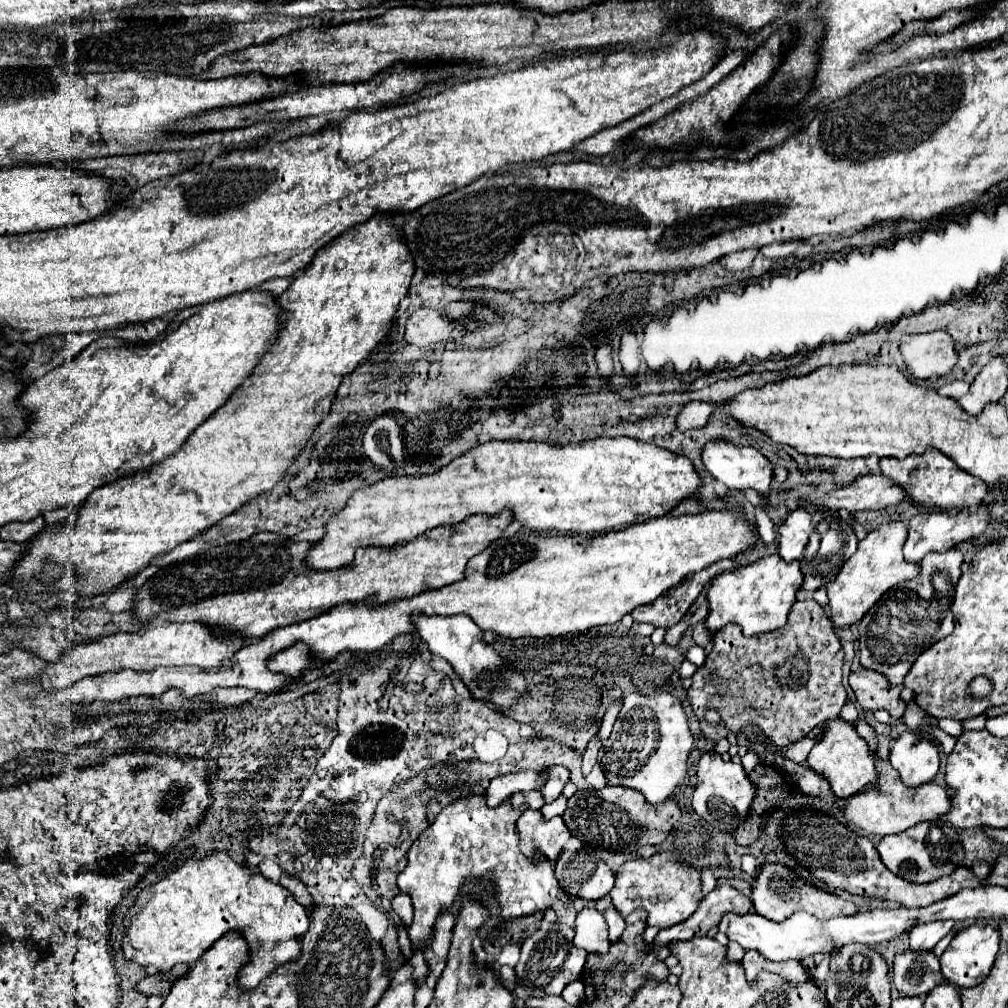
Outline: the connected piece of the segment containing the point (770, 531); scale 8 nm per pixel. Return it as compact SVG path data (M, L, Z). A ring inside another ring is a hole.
M755 507L756 523L761 539L765 543L773 543L777 538L775 524L771 521L766 513L766 507Z

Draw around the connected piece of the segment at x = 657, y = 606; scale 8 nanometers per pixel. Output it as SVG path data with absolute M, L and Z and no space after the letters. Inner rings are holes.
M733 560L715 562L715 564L707 566L707 568L703 568L701 572L695 572L695 574L687 576L675 588L667 590L663 596L659 596L651 604L635 608L631 612L633 620L635 622L649 622L655 628L659 628L659 626L661 628L669 628L669 626L677 624L685 616L685 612L689 610L689 606L695 602L695 598L699 596L699 592L709 584L709 580L713 580L725 568L733 570L735 568Z

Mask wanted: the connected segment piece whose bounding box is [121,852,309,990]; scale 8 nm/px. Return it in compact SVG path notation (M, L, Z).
M213 852L199 860L189 858L157 884L143 888L123 922L127 928L127 942L121 942L125 960L131 960L141 966L155 966L159 972L169 972L175 964L181 962L193 966L199 956L209 950L223 934L231 930L241 930L243 938L251 948L251 964L243 966L239 978L239 986L247 990L255 988L277 966L299 958L301 944L297 938L309 928L307 910L297 904L297 900L291 896L291 892L287 892L287 888L271 882L261 872L249 866L237 864L227 852Z

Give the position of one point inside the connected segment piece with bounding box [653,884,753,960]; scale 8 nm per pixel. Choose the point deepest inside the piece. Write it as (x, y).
(724, 898)

